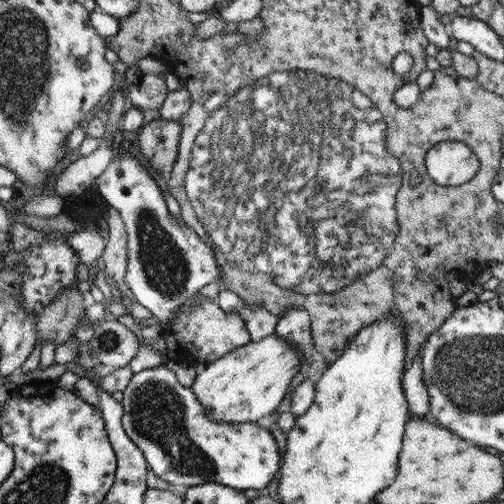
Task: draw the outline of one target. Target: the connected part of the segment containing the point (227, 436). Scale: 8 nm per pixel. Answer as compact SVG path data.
M158 366L133 374L128 387L124 388L119 398L123 404L123 427L127 436L135 442L136 447L147 457L154 474L168 484L195 487L204 483L228 485L239 490L266 490L280 468L280 450L276 438L269 430L262 429L256 423L220 424L214 417L208 416L199 398L178 382L175 373L167 366Z

